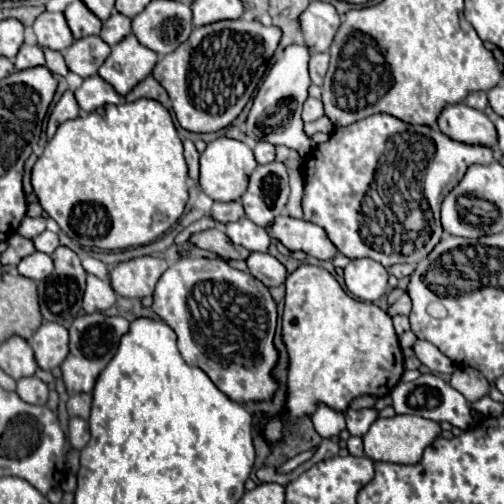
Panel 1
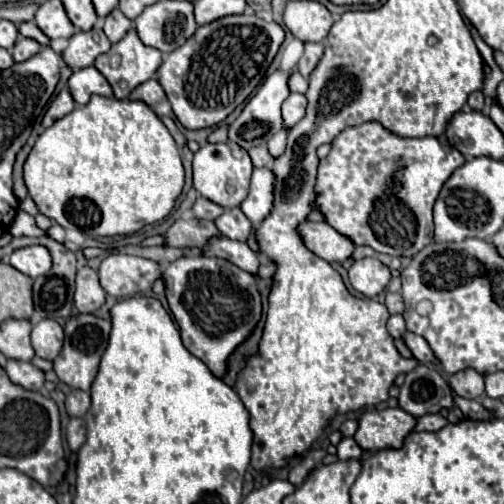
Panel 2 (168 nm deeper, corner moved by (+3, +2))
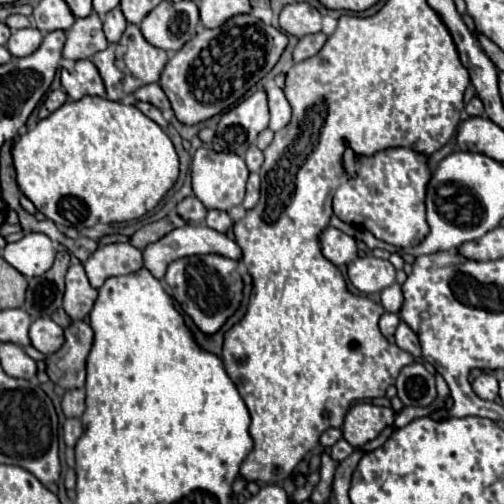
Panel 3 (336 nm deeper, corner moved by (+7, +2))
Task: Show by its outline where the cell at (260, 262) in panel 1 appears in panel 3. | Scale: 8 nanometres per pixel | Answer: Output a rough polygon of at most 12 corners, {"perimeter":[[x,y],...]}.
{"perimeter":[[185,224],[143,250],[143,266],[163,278],[173,260],[221,254],[241,260],[235,240]]}

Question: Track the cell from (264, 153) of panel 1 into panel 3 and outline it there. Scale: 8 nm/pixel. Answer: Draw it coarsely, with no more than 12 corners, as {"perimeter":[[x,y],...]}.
{"perimeter":[[249,146],[245,162],[249,172],[259,172],[263,152]]}

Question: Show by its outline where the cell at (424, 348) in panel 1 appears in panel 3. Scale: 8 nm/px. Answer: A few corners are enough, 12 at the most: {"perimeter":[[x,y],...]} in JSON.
{"perimeter":[[401,320],[395,342],[411,356],[421,356],[417,334]]}

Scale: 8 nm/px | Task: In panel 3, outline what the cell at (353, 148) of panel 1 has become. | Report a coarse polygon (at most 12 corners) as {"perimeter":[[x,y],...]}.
{"perimeter":[[389,148],[359,158],[335,214],[415,248],[425,220],[427,156]]}

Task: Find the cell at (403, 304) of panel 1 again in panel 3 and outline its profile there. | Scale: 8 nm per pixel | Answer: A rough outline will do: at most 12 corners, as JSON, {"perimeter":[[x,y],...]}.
{"perimeter":[[401,284],[381,292],[385,312],[399,314],[403,306]]}

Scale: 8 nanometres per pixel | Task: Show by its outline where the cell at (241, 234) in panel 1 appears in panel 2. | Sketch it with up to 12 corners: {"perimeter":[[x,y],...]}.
{"perimeter":[[231,208],[215,224],[225,238],[247,242],[249,218]]}

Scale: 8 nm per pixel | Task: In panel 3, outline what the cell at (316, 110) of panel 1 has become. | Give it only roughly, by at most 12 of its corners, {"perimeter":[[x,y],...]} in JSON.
{"perimeter":[[267,84],[269,128],[277,132],[291,118],[279,86]]}

